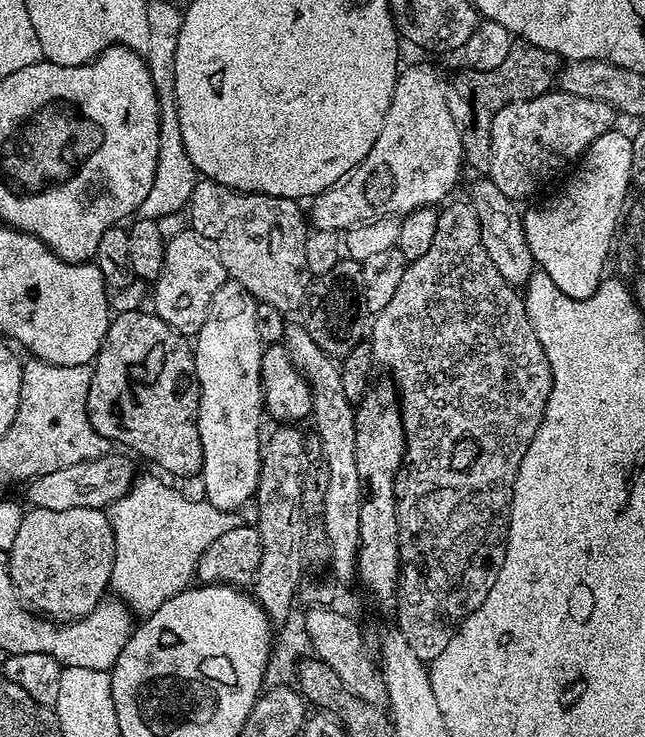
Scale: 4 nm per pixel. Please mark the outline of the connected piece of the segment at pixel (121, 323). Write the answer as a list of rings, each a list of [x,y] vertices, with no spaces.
[[[151,311],[113,315],[100,353],[92,364],[92,381],[88,391],[88,417],[96,433],[113,445],[121,444],[124,447],[121,449],[157,464],[161,473],[195,477],[202,466],[202,438],[198,438],[196,425],[199,405],[196,358],[189,337],[174,331]]]

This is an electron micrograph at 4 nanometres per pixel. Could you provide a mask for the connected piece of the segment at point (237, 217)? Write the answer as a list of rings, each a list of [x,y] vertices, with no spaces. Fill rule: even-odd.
[[[203,178],[197,179],[194,186],[194,194],[190,194],[188,199],[188,207],[186,209],[186,216],[192,219],[190,224],[191,231],[195,232],[200,237],[201,241],[207,242],[212,251],[222,262],[227,279],[236,280],[241,284],[247,292],[252,295],[261,304],[269,304],[270,306],[278,306],[278,310],[285,314],[291,314],[305,307],[308,298],[308,285],[312,283],[314,276],[309,272],[306,262],[306,240],[310,231],[309,221],[306,219],[306,212],[304,212],[299,203],[290,198],[282,198],[281,196],[271,196],[270,194],[262,194],[261,192],[236,192],[232,188],[227,188],[221,184],[215,184],[213,180],[206,180]]]

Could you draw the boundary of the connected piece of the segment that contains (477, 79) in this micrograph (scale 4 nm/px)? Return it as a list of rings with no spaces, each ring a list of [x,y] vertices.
[[[523,42],[513,43],[510,54],[502,61],[502,66],[485,72],[465,71],[465,76],[454,84],[454,92],[464,96],[468,103],[468,116],[472,121],[461,127],[462,150],[464,163],[476,174],[488,174],[491,170],[491,123],[498,110],[502,110],[508,103],[526,102],[528,99],[538,98],[553,91],[557,83],[562,61],[558,54],[550,50],[542,50],[542,46],[534,46]]]

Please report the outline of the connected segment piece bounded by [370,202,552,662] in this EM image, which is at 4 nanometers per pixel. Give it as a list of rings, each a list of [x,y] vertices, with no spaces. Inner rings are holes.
[[[471,203],[451,204],[447,205],[448,209],[440,212],[438,230],[434,233],[434,243],[430,245],[430,250],[426,250],[422,258],[411,261],[405,267],[402,282],[398,282],[398,291],[394,298],[390,298],[390,303],[375,313],[370,324],[372,359],[379,367],[381,364],[392,371],[391,379],[398,389],[400,413],[404,422],[404,466],[396,477],[396,513],[400,527],[400,588],[396,592],[395,627],[402,638],[406,638],[414,654],[418,654],[418,658],[425,662],[438,658],[438,654],[446,650],[450,638],[454,638],[457,628],[472,613],[473,606],[486,602],[486,594],[490,594],[490,586],[494,586],[494,578],[498,578],[498,570],[502,570],[518,466],[522,466],[522,458],[526,458],[526,450],[542,422],[552,389],[550,362],[546,358],[542,342],[538,342],[538,334],[534,334],[534,326],[524,305],[523,295],[508,284],[506,278],[498,274],[498,266],[490,262],[490,254],[486,254],[486,246],[482,246],[478,218]]]

